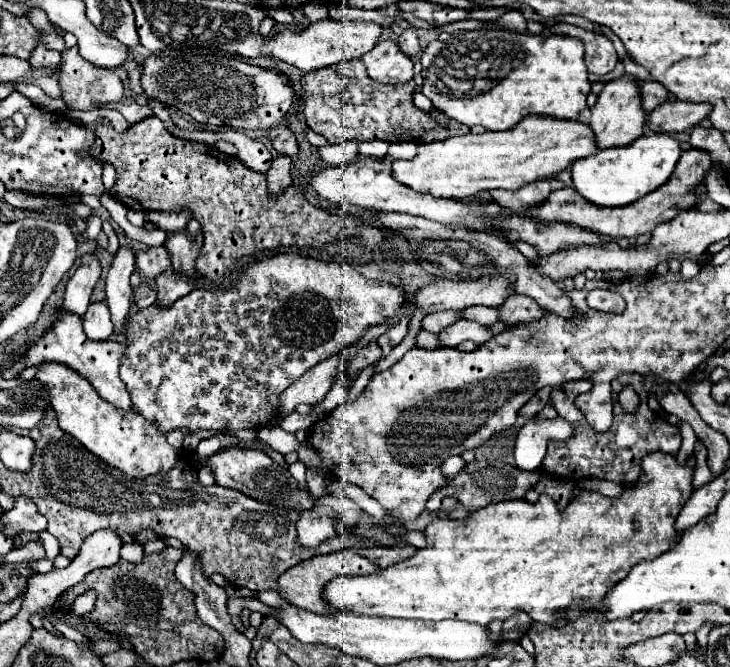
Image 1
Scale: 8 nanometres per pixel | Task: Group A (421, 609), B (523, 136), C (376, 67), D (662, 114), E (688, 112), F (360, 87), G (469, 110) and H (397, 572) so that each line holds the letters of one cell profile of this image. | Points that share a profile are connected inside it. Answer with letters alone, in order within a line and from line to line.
A H
B
C
D E
F
G

